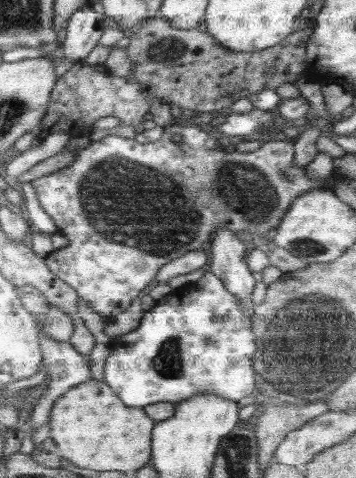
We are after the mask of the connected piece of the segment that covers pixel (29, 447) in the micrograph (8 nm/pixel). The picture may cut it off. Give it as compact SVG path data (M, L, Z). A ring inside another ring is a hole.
M34 315L34 320L38 330L38 342L42 355L42 365L49 369L47 374L50 381L47 390L45 390L45 394L39 398L39 402L37 402L37 405L35 405L34 411L31 414L31 428L29 428L29 430L32 431L27 434L26 438L21 440L19 452L24 453L25 455L30 455L31 452L37 448L33 439L31 439L31 434L33 434L35 428L39 428L39 426L43 426L43 424L48 424L49 412L51 412L51 408L53 408L53 403L61 398L63 394L66 394L71 388L91 379L91 368L87 362L87 357L81 355L71 343L58 342L57 340L54 340L53 337L46 336L41 330L41 318Z

